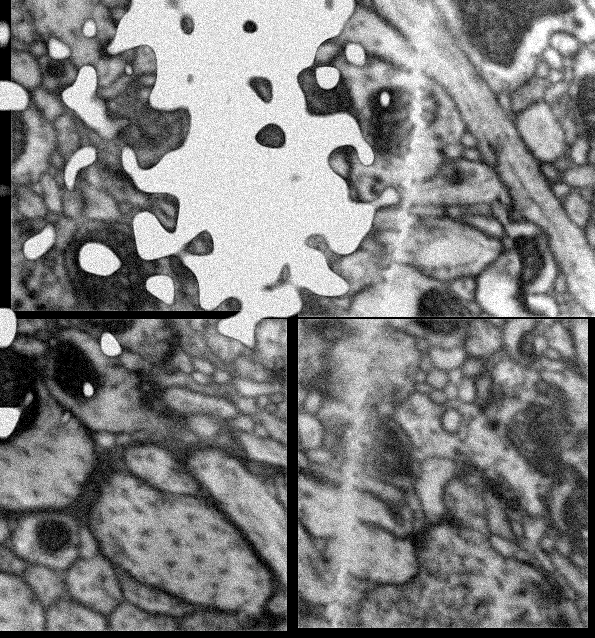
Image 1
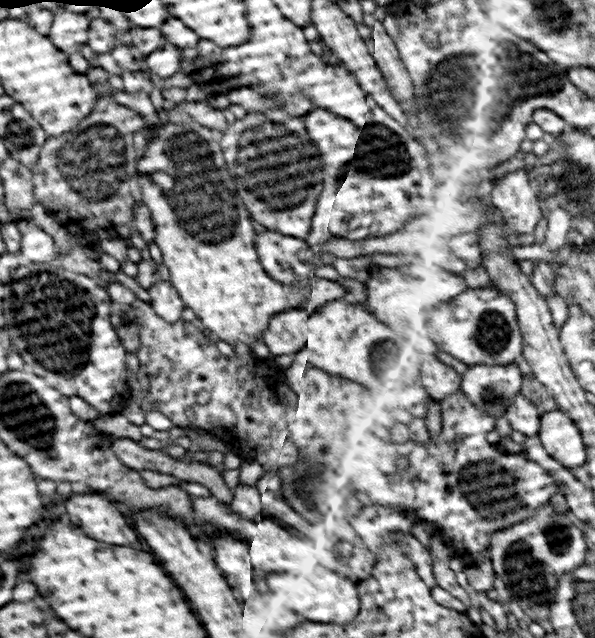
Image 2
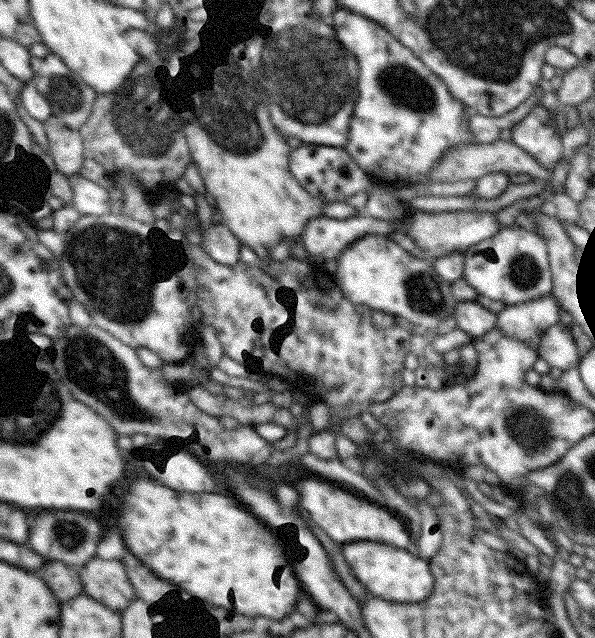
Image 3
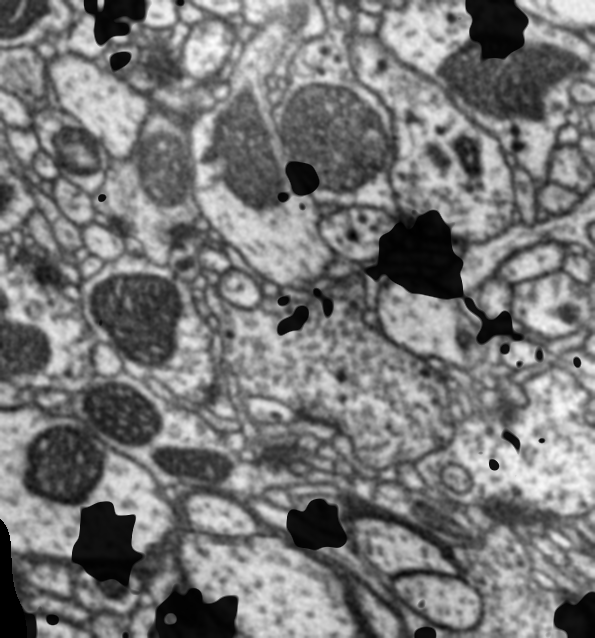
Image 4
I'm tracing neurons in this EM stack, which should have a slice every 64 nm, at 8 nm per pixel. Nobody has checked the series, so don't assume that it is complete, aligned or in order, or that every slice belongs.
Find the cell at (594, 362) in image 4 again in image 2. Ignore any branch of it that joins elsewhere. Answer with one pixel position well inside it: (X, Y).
(524, 417)

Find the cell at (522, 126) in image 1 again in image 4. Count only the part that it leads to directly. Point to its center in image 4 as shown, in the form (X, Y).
(569, 169)

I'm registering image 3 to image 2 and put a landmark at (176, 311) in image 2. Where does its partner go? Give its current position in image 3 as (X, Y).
(235, 254)

